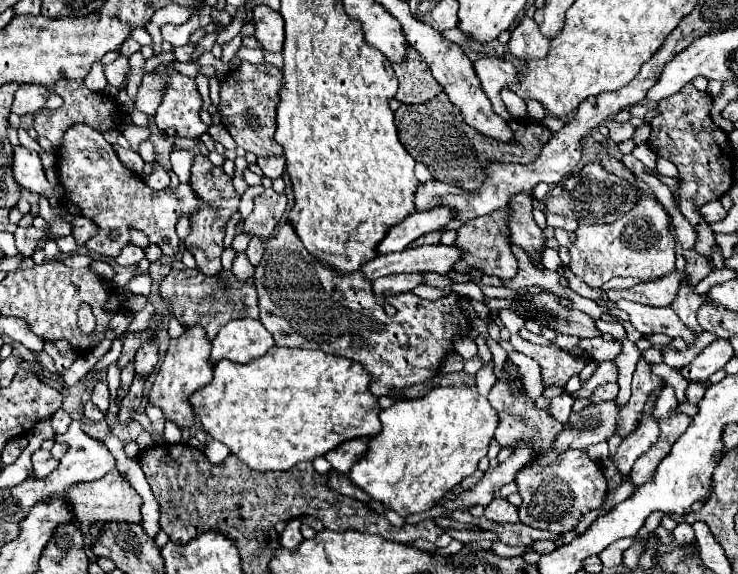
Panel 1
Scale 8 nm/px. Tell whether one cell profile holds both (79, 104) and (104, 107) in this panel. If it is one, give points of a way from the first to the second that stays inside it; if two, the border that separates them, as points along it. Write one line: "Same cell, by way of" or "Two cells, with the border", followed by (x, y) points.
Same cell, by way of (92, 101)

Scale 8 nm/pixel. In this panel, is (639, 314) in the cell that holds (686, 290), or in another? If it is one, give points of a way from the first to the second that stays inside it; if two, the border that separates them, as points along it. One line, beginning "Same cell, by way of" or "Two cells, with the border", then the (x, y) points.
Two cells, with the border (671, 306), (677, 314), (678, 320), (681, 320), (682, 324), (686, 325), (686, 328), (689, 328), (690, 332), (696, 335)

